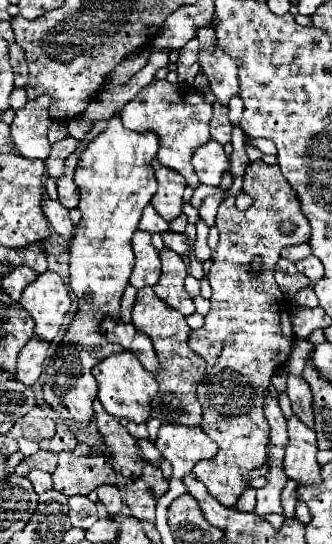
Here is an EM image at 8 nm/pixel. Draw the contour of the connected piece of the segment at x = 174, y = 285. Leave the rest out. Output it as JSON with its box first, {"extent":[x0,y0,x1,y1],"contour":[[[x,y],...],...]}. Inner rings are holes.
{"extent":[152,247,194,317],"contour":[[[164,247],[160,251],[160,259],[162,259],[162,275],[160,275],[160,281],[152,287],[154,293],[166,305],[180,311],[184,317],[192,315],[194,313],[194,301],[184,289],[184,279],[188,275],[184,259],[168,247]]]}

